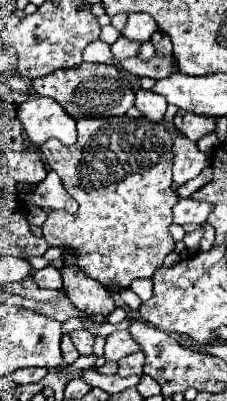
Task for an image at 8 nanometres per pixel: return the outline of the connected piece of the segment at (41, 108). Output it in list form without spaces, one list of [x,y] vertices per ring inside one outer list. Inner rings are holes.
[[[29,98],[19,104],[16,116],[35,146],[41,146],[49,138],[57,138],[65,146],[77,140],[75,120],[53,98]]]

